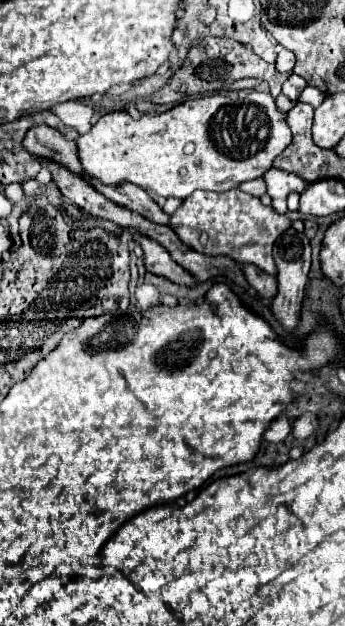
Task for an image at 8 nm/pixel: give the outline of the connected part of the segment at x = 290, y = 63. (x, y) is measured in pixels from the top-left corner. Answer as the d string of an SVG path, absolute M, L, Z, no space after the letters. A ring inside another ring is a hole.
M283 48L283 50L277 54L275 66L277 66L279 72L291 72L293 66L295 66L295 54L293 54L291 50L285 50L285 48Z

